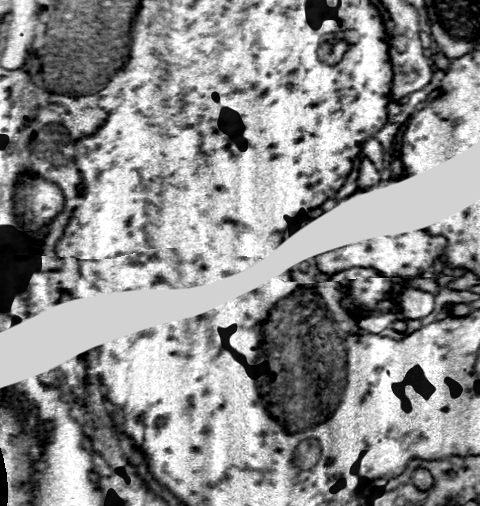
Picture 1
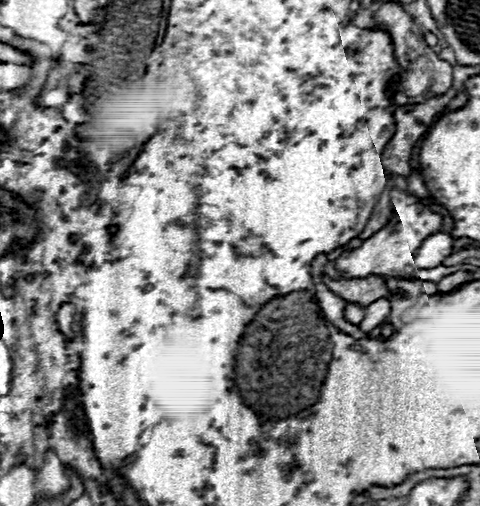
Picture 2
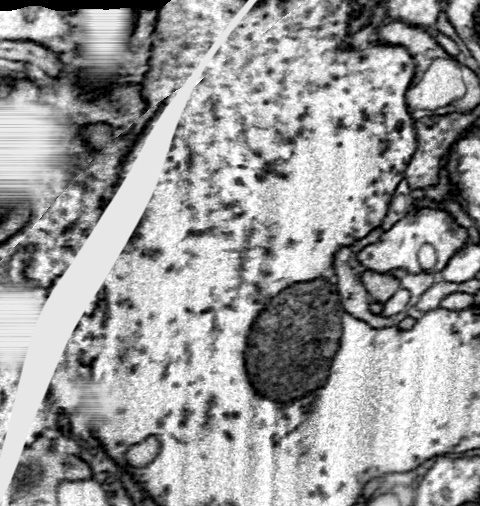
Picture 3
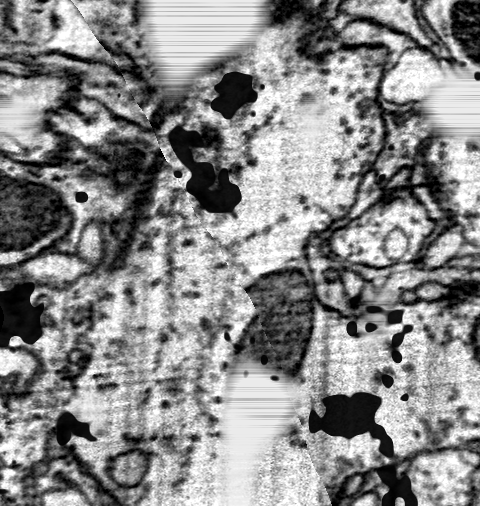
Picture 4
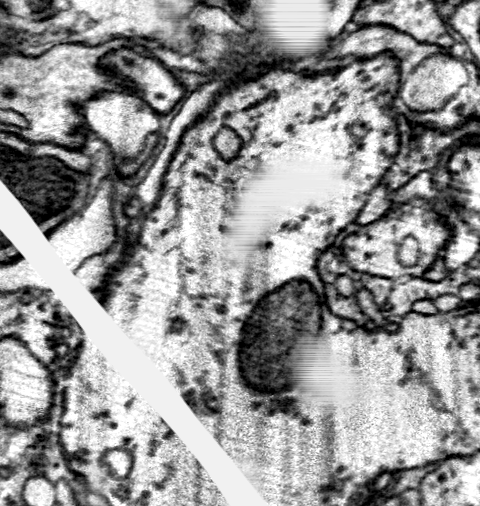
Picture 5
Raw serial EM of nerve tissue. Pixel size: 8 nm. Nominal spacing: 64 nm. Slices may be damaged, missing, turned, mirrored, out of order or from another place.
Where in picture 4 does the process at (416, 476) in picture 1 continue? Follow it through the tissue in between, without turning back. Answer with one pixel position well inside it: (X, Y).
(436, 483)

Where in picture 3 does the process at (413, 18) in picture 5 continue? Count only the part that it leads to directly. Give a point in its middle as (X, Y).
(419, 6)

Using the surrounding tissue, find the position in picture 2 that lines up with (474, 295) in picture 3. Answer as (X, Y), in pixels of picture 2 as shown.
(445, 283)

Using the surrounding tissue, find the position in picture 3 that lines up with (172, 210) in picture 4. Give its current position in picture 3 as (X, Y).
(189, 197)

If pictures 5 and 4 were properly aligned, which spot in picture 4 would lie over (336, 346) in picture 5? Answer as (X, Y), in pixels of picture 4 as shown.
(323, 340)

